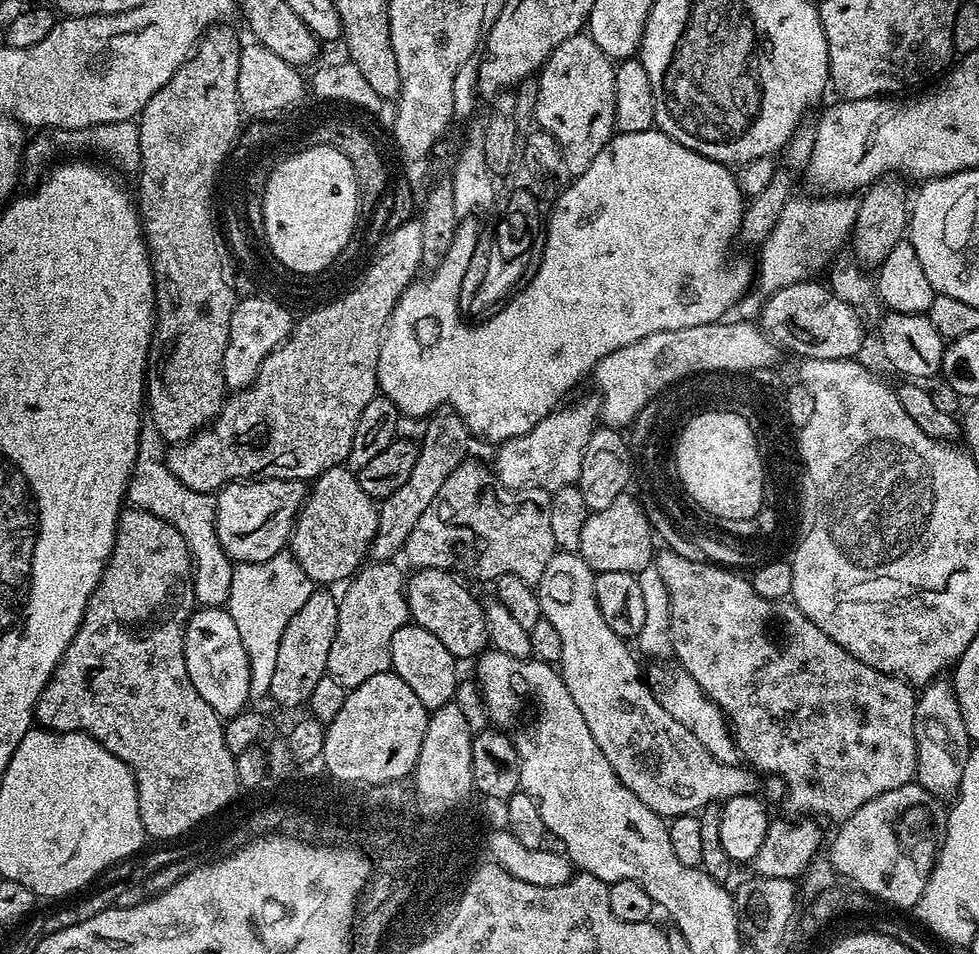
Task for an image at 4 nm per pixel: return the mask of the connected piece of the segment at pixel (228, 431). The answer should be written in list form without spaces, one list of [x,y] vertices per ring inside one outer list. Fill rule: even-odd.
[[[408,218],[381,237],[380,261],[369,275],[361,275],[362,287],[348,296],[347,302],[332,304],[316,316],[308,316],[300,324],[300,332],[292,336],[292,344],[270,354],[262,362],[256,380],[251,386],[233,391],[225,399],[219,416],[208,427],[182,444],[169,447],[166,463],[174,477],[191,490],[217,493],[225,484],[244,482],[259,477],[284,456],[283,479],[311,482],[326,470],[341,467],[350,454],[350,441],[354,439],[354,426],[362,418],[362,410],[378,395],[376,371],[380,343],[392,316],[398,298],[417,279],[422,265],[422,226],[419,219]]]

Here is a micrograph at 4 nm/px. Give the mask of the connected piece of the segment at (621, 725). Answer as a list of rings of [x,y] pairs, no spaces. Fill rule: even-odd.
[[[556,551],[550,562],[546,562],[546,571],[538,585],[538,595],[541,617],[549,620],[562,638],[562,658],[558,671],[566,682],[566,690],[570,690],[570,698],[574,698],[578,710],[582,710],[582,718],[586,718],[586,726],[590,726],[590,734],[594,742],[598,742],[598,750],[606,754],[606,762],[610,762],[614,774],[618,774],[626,790],[630,790],[638,802],[660,816],[671,818],[691,816],[710,804],[757,791],[757,777],[751,771],[718,762],[708,753],[706,746],[702,746],[702,742],[698,742],[698,738],[690,734],[682,722],[678,722],[678,718],[671,716],[656,701],[642,675],[642,668],[640,672],[631,650],[624,645],[627,644],[625,637],[614,634],[614,630],[606,626],[606,618],[602,618],[602,610],[598,610],[598,598],[594,598],[594,573],[580,555]]]

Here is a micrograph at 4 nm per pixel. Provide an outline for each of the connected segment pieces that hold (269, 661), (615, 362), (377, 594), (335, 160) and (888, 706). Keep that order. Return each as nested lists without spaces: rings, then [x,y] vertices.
[[[288,550],[274,554],[274,558],[266,558],[266,562],[235,565],[226,607],[230,618],[234,618],[234,626],[238,626],[238,638],[242,638],[242,646],[248,655],[249,697],[268,696],[270,678],[274,678],[274,666],[278,662],[282,630],[286,630],[290,618],[302,610],[313,590],[311,578]]]
[[[728,323],[646,334],[646,338],[638,338],[638,342],[622,346],[622,350],[614,350],[614,354],[606,354],[594,369],[596,388],[600,391],[600,420],[607,427],[627,429],[651,400],[664,393],[668,380],[676,380],[676,376],[684,376],[684,372],[696,372],[696,368],[772,368],[776,364],[777,345],[755,323]]]
[[[368,562],[360,571],[347,581],[344,597],[339,597],[338,630],[334,634],[334,646],[330,646],[327,675],[333,676],[346,689],[362,686],[366,678],[374,678],[374,674],[382,674],[392,667],[390,658],[390,642],[394,633],[409,623],[408,597],[406,595],[406,576],[400,573],[396,562]]]
[[[335,147],[331,152],[307,153],[306,158],[291,163],[286,172],[274,178],[268,194],[268,236],[276,247],[276,256],[306,277],[327,273],[340,252],[351,245],[351,236],[358,228],[360,204],[355,170],[343,151]]]
[[[671,550],[657,551],[654,556],[654,565],[665,582],[666,591],[669,594],[669,630],[671,655],[676,655],[679,667],[702,686],[704,695],[712,699],[715,704],[724,711],[724,715],[730,721],[732,735],[737,753],[742,757],[743,763],[749,769],[757,773],[769,772],[772,776],[781,776],[788,787],[789,813],[799,814],[804,818],[820,818],[825,816],[828,820],[843,822],[861,808],[866,806],[874,798],[886,794],[890,790],[898,790],[902,786],[913,783],[916,774],[916,735],[914,734],[914,714],[916,713],[917,689],[908,681],[899,676],[887,676],[884,672],[874,670],[874,666],[866,666],[866,662],[858,662],[838,642],[826,638],[806,614],[802,614],[795,604],[787,599],[771,600],[762,598],[762,594],[756,592],[751,579],[743,580],[735,571],[721,566],[719,563],[692,561],[690,558],[680,557]]]

